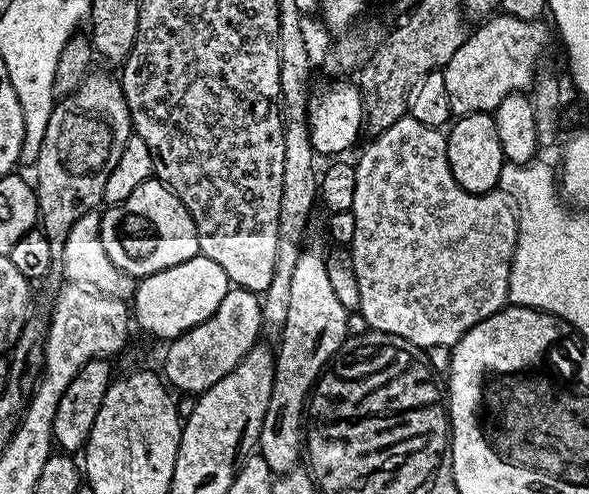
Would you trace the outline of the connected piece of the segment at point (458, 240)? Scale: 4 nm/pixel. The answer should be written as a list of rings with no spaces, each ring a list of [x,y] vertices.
[[[408,114],[369,142],[371,144],[363,150],[362,157],[356,160],[356,198],[352,209],[356,218],[356,234],[349,249],[350,256],[354,259],[354,284],[358,287],[357,311],[366,319],[367,329],[399,336],[423,350],[436,346],[450,348],[460,338],[464,338],[464,334],[468,334],[472,326],[484,322],[484,318],[495,316],[501,308],[507,307],[510,294],[508,278],[518,237],[518,212],[514,208],[514,201],[508,194],[499,190],[492,192],[464,190],[464,186],[456,182],[450,169],[446,136],[439,129],[424,126],[424,122],[416,122],[416,118]]]

